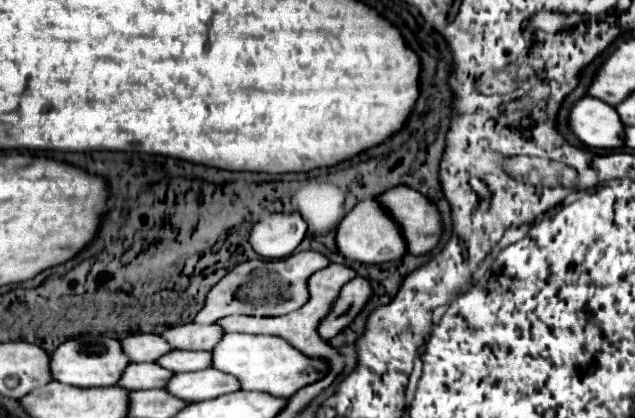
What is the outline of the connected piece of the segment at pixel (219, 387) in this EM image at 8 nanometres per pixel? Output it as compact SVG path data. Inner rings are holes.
M199 370L199 372L187 372L187 374L175 374L167 386L167 392L171 396L185 400L185 402L201 402L211 400L229 392L239 390L239 382L233 376L227 376L217 370Z

